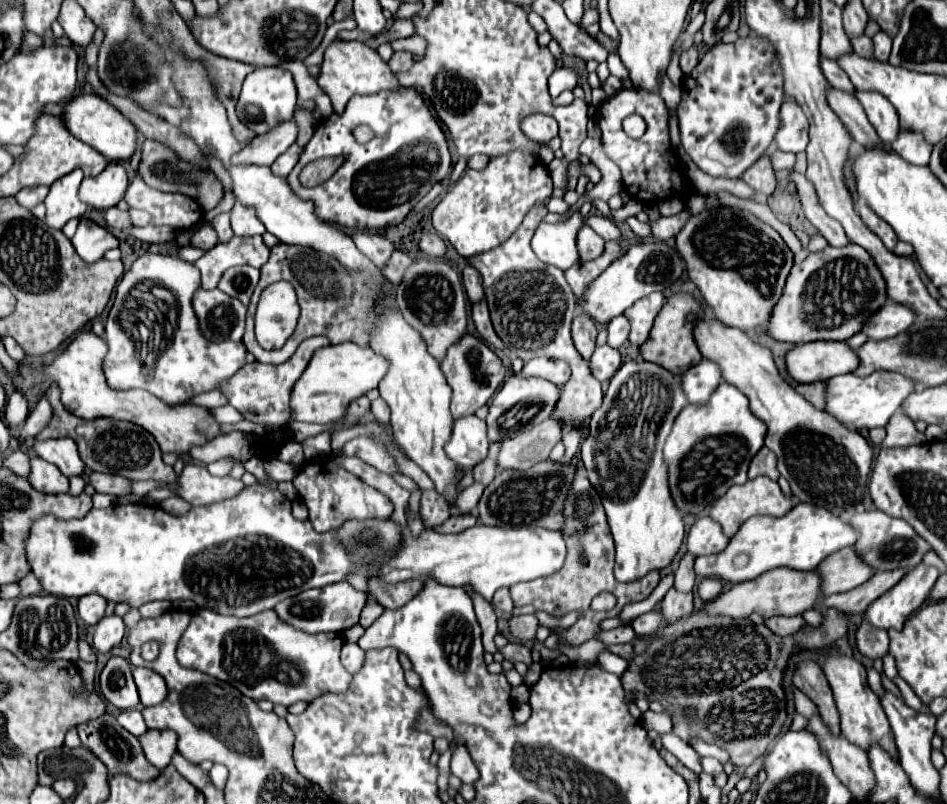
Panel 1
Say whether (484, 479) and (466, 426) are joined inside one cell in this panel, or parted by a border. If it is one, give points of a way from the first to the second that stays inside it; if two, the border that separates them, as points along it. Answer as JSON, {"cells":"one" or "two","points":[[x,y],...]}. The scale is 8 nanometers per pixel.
{"cells":"two","points":[[472,470],[472,468],[475,467],[475,465],[478,465],[479,463],[481,463],[481,461],[483,461],[483,459],[487,458],[490,443]]}

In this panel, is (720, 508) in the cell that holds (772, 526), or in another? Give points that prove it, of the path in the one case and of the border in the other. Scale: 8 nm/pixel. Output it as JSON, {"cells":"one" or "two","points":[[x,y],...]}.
{"cells":"two","points":[[730,538],[733,538],[741,528],[741,525],[751,517],[782,517],[794,507],[796,502]]}

